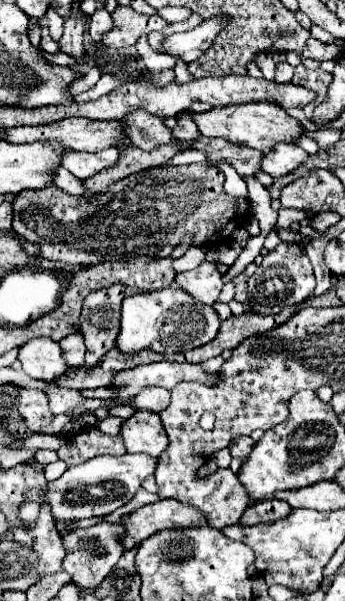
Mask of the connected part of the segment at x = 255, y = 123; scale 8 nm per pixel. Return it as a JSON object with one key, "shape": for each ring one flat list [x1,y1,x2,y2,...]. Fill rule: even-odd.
{"shape":[[263,102,263,104,235,104,235,106,223,106,223,108,211,108,209,112,203,114,193,114,193,120,199,126,199,132,203,136,217,136,217,138,225,138,233,144,245,144,251,146,259,152,269,152,271,148,275,148,275,144,295,144,301,136,305,136,305,126,289,116,283,108,279,108,277,104,271,102]]}

